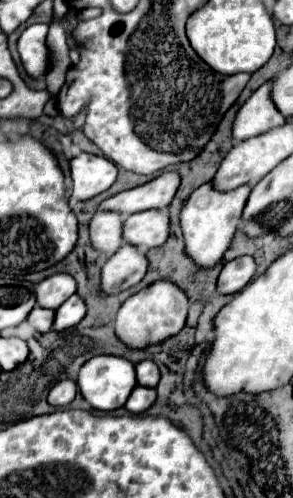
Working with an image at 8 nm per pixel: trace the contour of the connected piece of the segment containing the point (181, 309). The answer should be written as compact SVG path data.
M158 280L148 288L132 294L118 310L114 320L114 332L124 344L132 348L146 348L146 344L158 344L168 336L178 334L184 328L188 314L188 296L170 280Z

